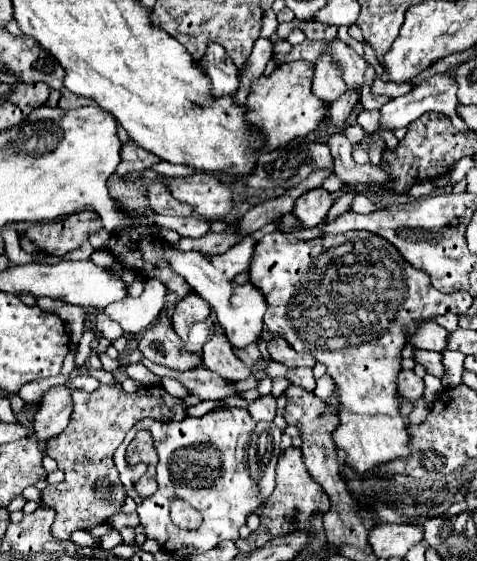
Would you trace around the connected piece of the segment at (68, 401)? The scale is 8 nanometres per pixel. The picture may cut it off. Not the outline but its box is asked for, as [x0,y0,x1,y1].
[34,385,72,441]

